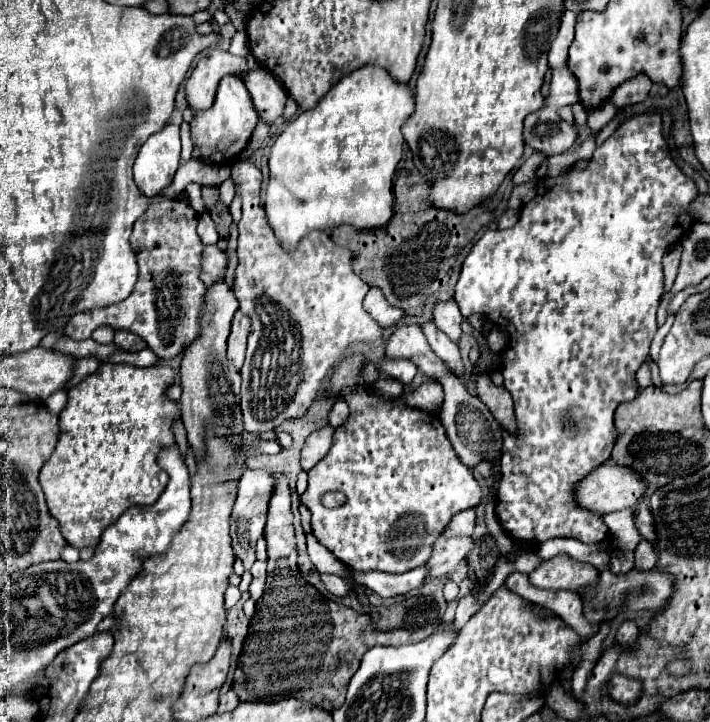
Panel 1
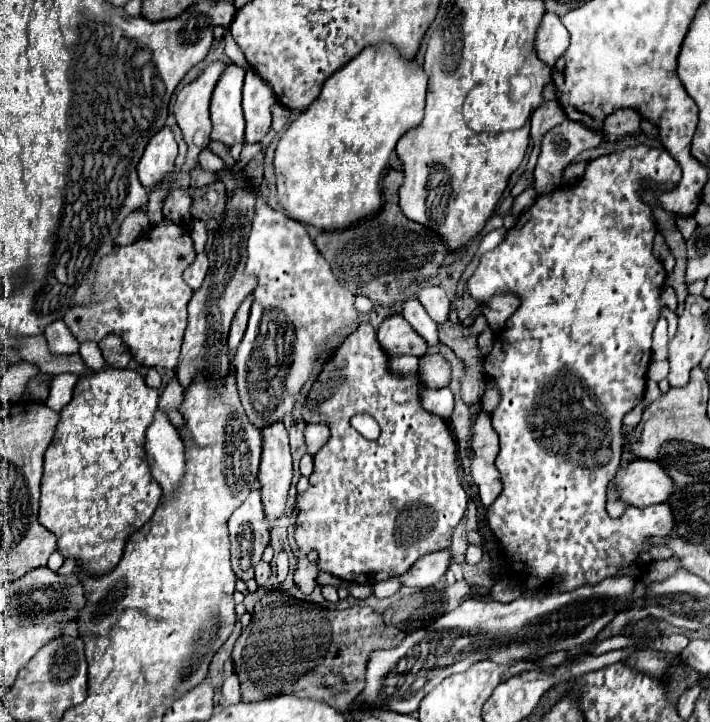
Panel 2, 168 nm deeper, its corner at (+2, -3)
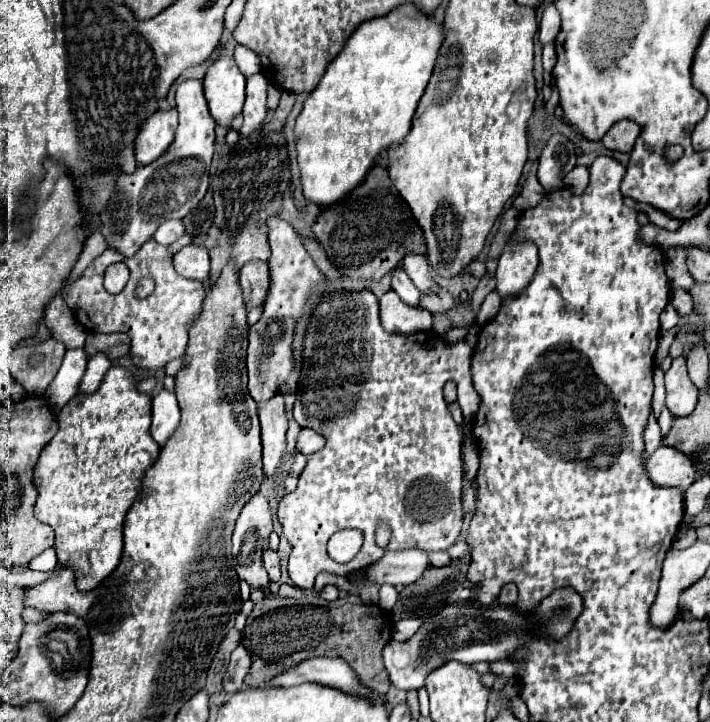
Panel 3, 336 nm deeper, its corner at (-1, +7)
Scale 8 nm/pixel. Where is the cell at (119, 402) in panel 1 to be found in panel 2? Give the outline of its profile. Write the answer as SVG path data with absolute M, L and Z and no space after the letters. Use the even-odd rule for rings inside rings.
M106 366L96 374L80 378L70 404L60 412L54 440L44 456L38 520L58 538L58 552L64 558L78 560L90 576L102 576L116 568L128 536L150 520L162 500L162 488L152 480L148 462L144 460L144 432L156 408L158 390L146 386L138 372Z

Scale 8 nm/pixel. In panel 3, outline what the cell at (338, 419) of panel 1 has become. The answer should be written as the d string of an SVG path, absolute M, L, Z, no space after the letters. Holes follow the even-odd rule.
M303 428L299 438L297 438L297 450L301 450L303 454L313 454L317 450L321 450L325 446L325 436L311 430L311 428Z

